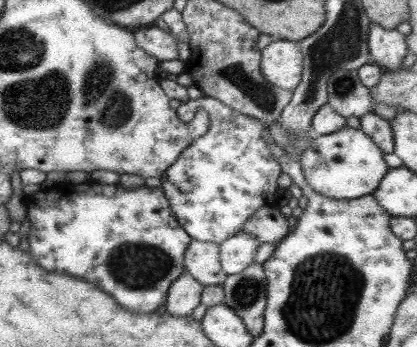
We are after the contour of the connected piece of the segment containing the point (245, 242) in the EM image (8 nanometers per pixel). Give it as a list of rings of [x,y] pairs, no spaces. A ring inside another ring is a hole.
[[[237,232],[218,244],[220,264],[226,275],[239,273],[255,257],[260,241],[247,232]]]

